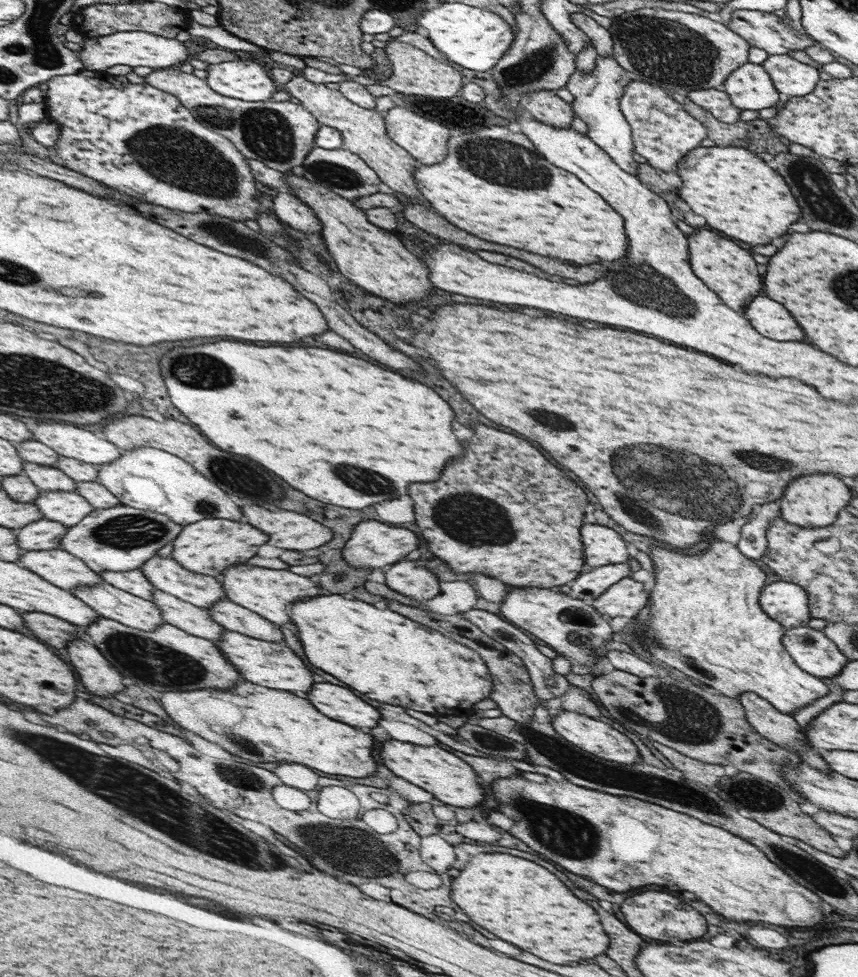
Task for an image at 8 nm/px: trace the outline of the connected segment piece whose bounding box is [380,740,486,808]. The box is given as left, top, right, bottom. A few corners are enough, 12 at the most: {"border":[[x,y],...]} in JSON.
{"border":[[382,742],[390,772],[441,804],[486,796],[474,769],[442,745]]}

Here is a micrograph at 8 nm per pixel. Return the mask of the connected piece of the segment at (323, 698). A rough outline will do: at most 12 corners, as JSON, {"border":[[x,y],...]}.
{"border":[[316,684],[312,698],[328,718],[374,728],[382,718],[352,690]]}

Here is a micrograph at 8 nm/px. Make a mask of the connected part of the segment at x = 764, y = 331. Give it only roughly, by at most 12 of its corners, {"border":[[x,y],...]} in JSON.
{"border":[[756,296],[742,315],[777,342],[804,340],[782,304]]}

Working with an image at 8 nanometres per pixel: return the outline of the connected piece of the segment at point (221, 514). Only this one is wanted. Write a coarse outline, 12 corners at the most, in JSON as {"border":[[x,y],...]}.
{"border":[[122,450],[98,467],[131,510],[182,526],[242,520],[240,506],[186,459]]}

